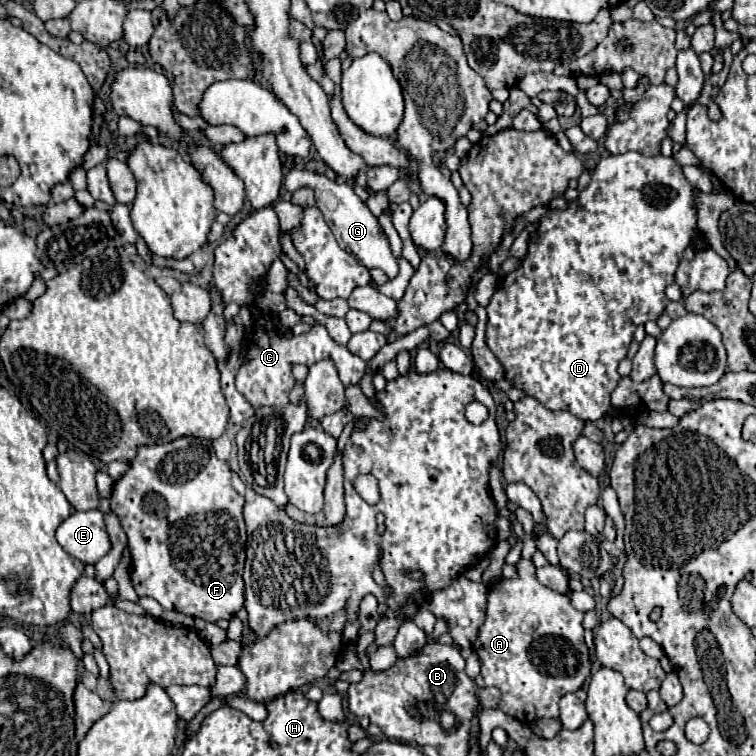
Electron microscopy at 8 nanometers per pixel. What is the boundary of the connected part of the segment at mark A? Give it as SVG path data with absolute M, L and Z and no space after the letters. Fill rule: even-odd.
M521 558L517 564L517 578L503 578L489 588L485 624L481 626L477 644L473 646L481 660L479 686L495 686L501 690L499 708L523 724L537 718L559 718L559 700L569 692L577 692L591 674L589 650L583 642L583 612L571 606L571 590L565 594L543 586L535 578L535 564L531 558Z

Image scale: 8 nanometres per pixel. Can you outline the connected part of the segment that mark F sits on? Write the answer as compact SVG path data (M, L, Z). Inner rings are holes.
M181 438L181 440L173 440L169 444L159 444L159 446L149 446L149 448L141 448L141 452L137 454L137 458L131 462L129 472L119 478L113 486L113 494L109 498L111 502L111 510L119 516L121 526L129 538L129 550L131 550L131 582L135 592L139 594L139 598L149 596L155 598L165 610L177 610L183 612L187 616L193 618L201 618L207 622L217 622L217 620L231 620L245 604L245 584L243 584L243 566L245 566L245 522L243 522L243 496L239 496L233 486L231 486L231 470L227 462L217 460L215 450L211 446L209 440L201 440L201 438Z

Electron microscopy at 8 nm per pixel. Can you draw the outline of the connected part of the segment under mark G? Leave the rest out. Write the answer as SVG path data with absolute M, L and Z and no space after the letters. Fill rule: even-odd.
M293 168L285 180L283 180L283 186L285 190L289 192L295 192L299 190L301 186L309 186L315 190L315 200L317 200L317 208L323 212L325 216L325 222L329 224L329 228L333 230L335 234L335 240L337 244L349 252L359 264L363 264L365 268L373 270L373 268L379 268L387 274L387 278L395 278L399 274L399 262L395 258L395 254L391 252L391 246L389 246L389 240L387 236L381 232L381 226L379 226L379 220L365 208L363 200L353 192L353 188L349 188L347 184L337 184L321 174L313 174L313 172L307 172L307 170L299 170L299 168Z

